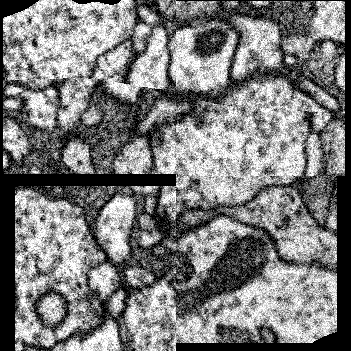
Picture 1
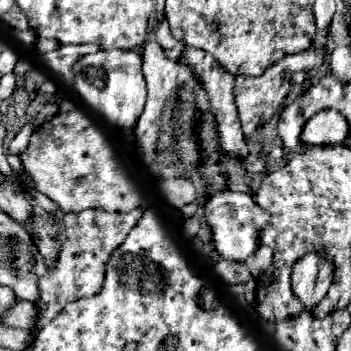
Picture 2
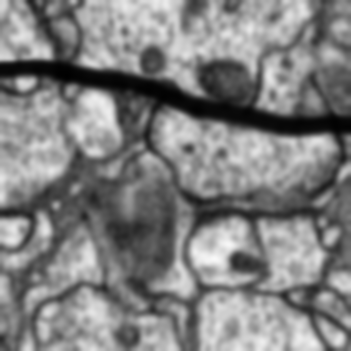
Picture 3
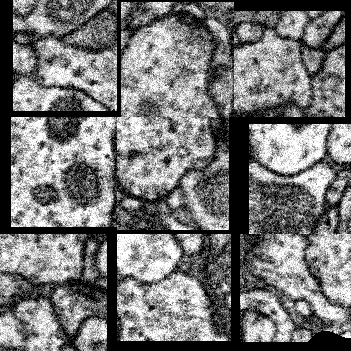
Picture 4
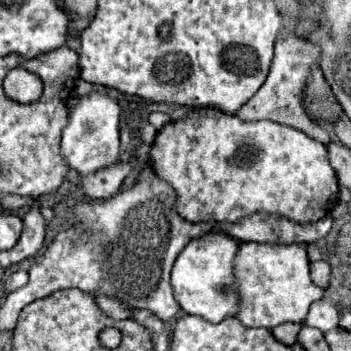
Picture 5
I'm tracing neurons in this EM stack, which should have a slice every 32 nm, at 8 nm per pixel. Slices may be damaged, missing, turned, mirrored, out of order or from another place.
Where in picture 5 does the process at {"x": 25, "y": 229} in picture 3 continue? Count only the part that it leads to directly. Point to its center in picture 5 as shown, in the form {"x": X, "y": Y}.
{"x": 3, "y": 230}

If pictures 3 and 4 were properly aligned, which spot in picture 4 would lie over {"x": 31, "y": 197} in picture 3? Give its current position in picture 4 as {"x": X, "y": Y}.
{"x": 218, "y": 311}

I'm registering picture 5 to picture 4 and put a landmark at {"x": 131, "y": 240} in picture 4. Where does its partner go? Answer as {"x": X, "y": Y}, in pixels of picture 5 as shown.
{"x": 106, "y": 126}

